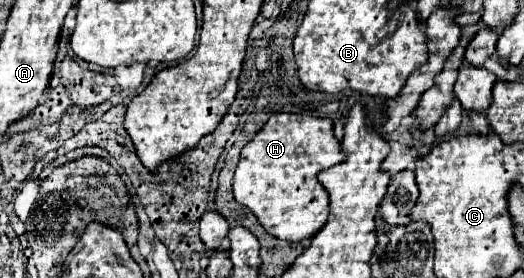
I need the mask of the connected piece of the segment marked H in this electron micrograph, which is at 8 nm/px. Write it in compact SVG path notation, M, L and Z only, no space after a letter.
M273 113L241 151L233 177L233 195L255 213L269 235L285 241L309 239L325 225L329 215L329 195L317 181L317 173L343 159L329 117Z

